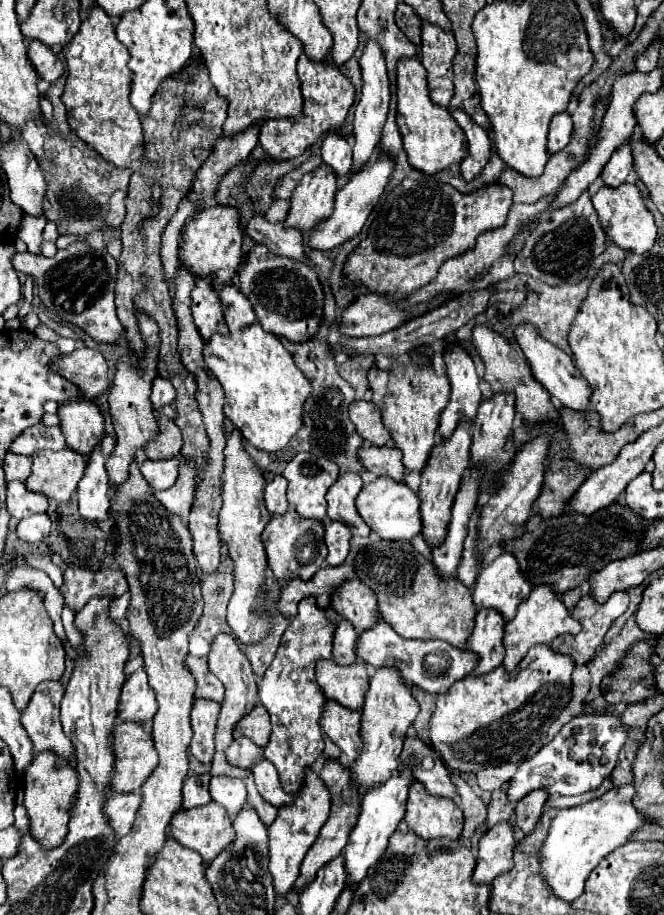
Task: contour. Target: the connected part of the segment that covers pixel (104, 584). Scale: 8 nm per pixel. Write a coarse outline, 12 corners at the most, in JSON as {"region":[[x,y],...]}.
{"region":[[68,566],[60,590],[73,611],[128,592],[122,570]]}

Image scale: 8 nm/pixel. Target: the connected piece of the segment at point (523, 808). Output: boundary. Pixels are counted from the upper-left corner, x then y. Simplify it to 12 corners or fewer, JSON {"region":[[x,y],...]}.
{"region":[[546,790],[516,802],[516,824],[530,834],[542,816]]}

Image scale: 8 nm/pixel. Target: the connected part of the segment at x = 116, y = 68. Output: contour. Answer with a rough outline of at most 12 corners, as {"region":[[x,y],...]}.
{"region":[[104,8],[64,46],[70,128],[114,166],[144,152],[130,54]]}

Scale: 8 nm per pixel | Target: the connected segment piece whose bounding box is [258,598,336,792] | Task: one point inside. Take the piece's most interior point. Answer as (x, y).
(289, 691)

